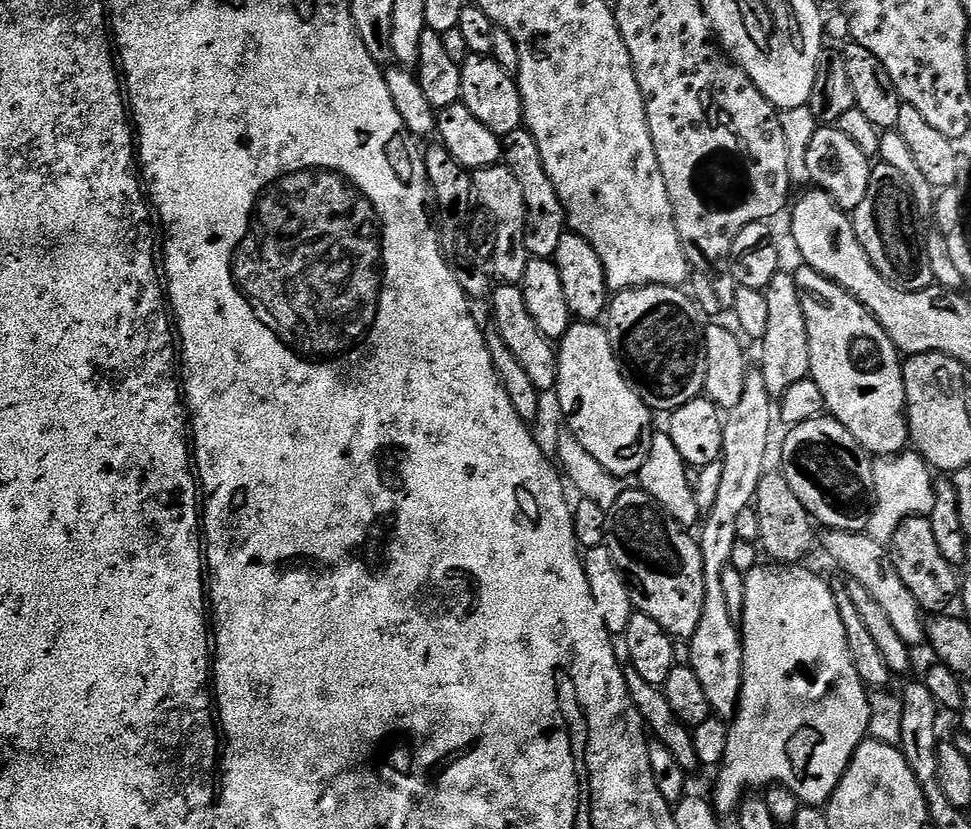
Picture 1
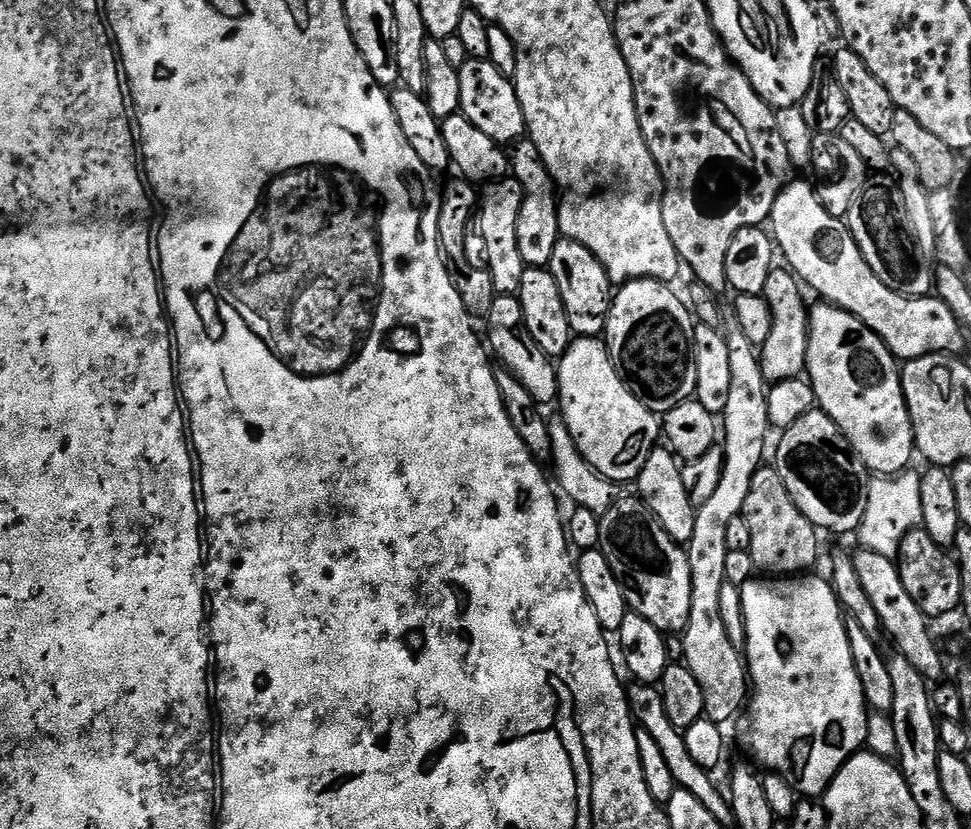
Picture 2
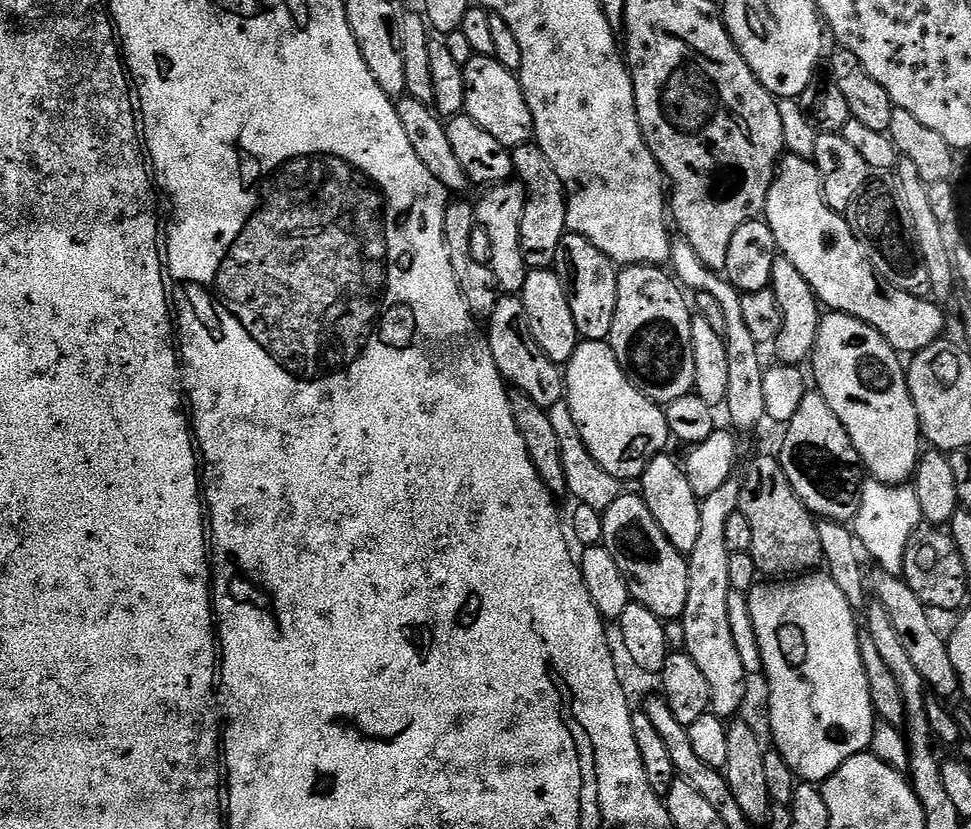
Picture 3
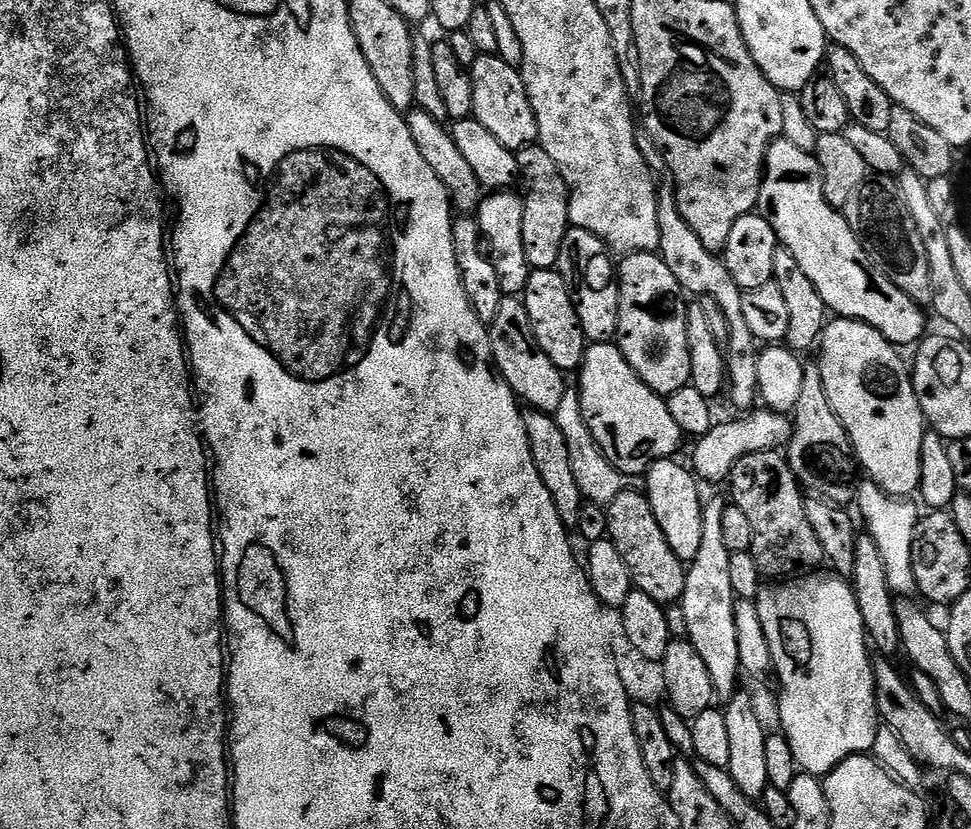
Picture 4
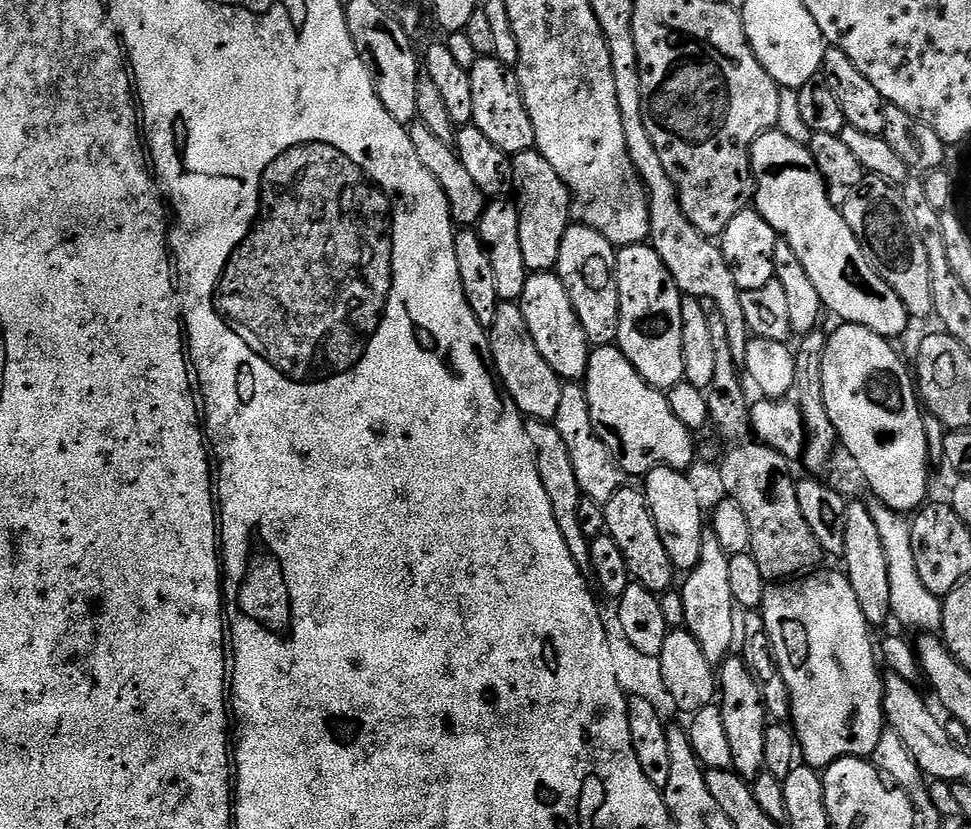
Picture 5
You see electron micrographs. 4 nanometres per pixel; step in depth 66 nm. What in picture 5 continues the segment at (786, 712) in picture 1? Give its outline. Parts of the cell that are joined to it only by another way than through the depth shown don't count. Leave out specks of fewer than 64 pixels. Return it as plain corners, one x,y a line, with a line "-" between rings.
816,570
811,574
805,574
799,578
793,578
787,582
776,582
765,587
764,602
762,605
762,628
767,632
772,649
776,655
776,661
780,667
782,678
786,682
786,690
790,690
790,702
792,703
791,727
796,733
796,742
800,746
800,755
807,767
823,770
835,760
841,760
847,756
871,757
875,747
878,746
879,736
886,729
884,722
884,681
881,669
878,667
878,656
874,651
874,640
870,635
870,629
866,618
862,618
862,606
858,606
858,598
854,598
854,590
850,586
848,577
843,571
824,572

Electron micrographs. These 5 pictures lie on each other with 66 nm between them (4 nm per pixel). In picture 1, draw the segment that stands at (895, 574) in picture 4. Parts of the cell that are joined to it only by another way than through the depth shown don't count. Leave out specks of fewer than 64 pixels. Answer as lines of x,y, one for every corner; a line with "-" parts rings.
905,450
894,456
882,456
873,459
872,469
874,470
874,490
876,491
876,502
872,509
872,521
868,523
866,529
869,536
878,541
891,541
894,530
904,521
906,516
922,516
930,508
930,465
926,463
919,452
915,450

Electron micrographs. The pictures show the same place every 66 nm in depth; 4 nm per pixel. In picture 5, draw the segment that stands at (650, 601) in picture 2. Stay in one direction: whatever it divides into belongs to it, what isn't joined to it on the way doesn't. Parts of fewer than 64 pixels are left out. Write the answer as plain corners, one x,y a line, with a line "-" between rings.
631,486
620,488
618,494
614,494
614,498
610,498
610,502
604,505
604,517
607,535
612,536
614,542
618,542
618,548
626,558
629,577
635,583
649,588
651,592
664,594
672,584
674,569
670,554
666,554
666,546
662,546
658,526
654,526
654,518
643,491
636,489
635,492

